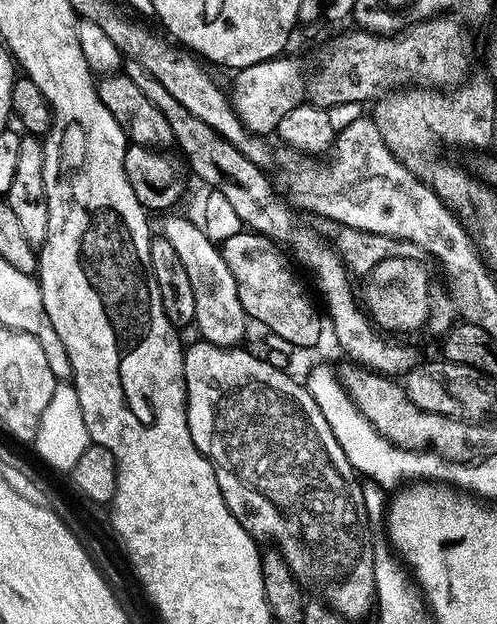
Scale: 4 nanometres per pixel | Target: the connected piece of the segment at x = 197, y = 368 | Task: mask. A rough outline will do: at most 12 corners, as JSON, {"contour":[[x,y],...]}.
{"contour":[[184,349],[192,443],[228,511],[325,598],[368,540],[301,380]]}

